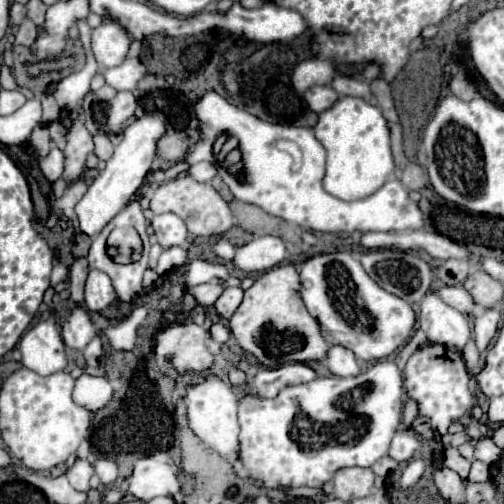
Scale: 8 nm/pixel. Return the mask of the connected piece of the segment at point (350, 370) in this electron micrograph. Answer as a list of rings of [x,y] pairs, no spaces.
[[[330,346],[328,356],[326,356],[326,368],[340,378],[350,378],[360,374],[360,366],[354,358],[352,350],[346,350],[342,346]]]

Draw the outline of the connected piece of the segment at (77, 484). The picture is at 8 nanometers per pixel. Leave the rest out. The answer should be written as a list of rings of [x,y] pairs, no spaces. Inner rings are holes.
[[[76,460],[66,472],[70,484],[80,492],[88,492],[90,490],[88,482],[90,482],[92,474],[94,474],[94,468],[92,468],[92,464],[88,460]]]

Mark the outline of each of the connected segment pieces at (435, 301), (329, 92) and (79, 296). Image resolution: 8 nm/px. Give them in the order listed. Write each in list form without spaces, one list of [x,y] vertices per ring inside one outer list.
[[[426,294],[420,302],[420,330],[426,332],[430,342],[464,354],[466,344],[472,340],[468,318],[446,306],[436,294]]]
[[[312,86],[310,90],[306,90],[304,94],[310,110],[314,110],[316,114],[326,110],[326,106],[332,106],[338,100],[338,94],[330,88],[330,86]]]
[[[76,258],[74,264],[70,266],[70,290],[72,290],[72,300],[76,304],[84,304],[86,276],[88,276],[88,260],[86,258]]]

